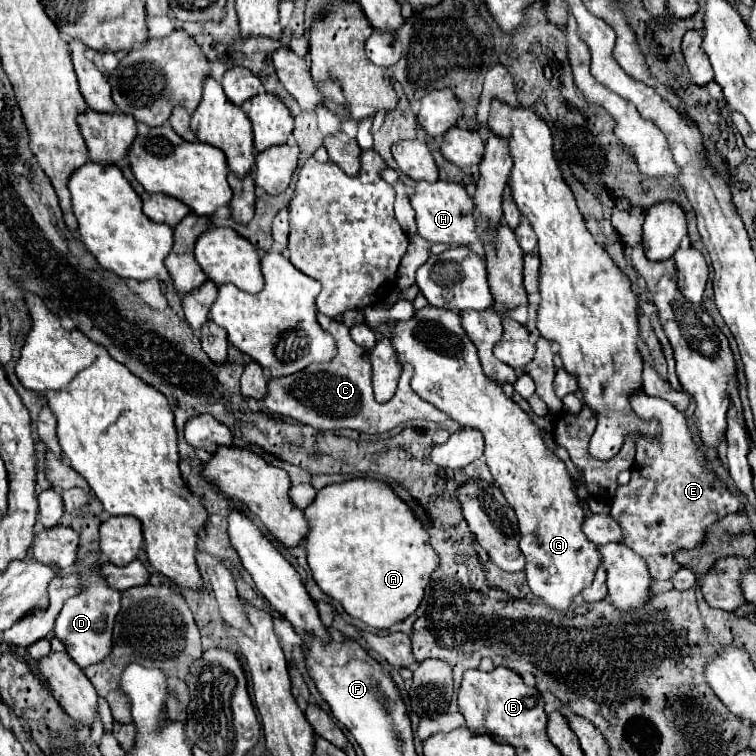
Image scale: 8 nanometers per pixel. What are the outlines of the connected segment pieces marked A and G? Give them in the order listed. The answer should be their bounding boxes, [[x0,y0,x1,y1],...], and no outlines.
[[305,479,437,629],[387,305,601,615]]

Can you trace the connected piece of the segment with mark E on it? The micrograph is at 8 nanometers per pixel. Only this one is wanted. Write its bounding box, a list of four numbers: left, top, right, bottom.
[611,391,741,579]

